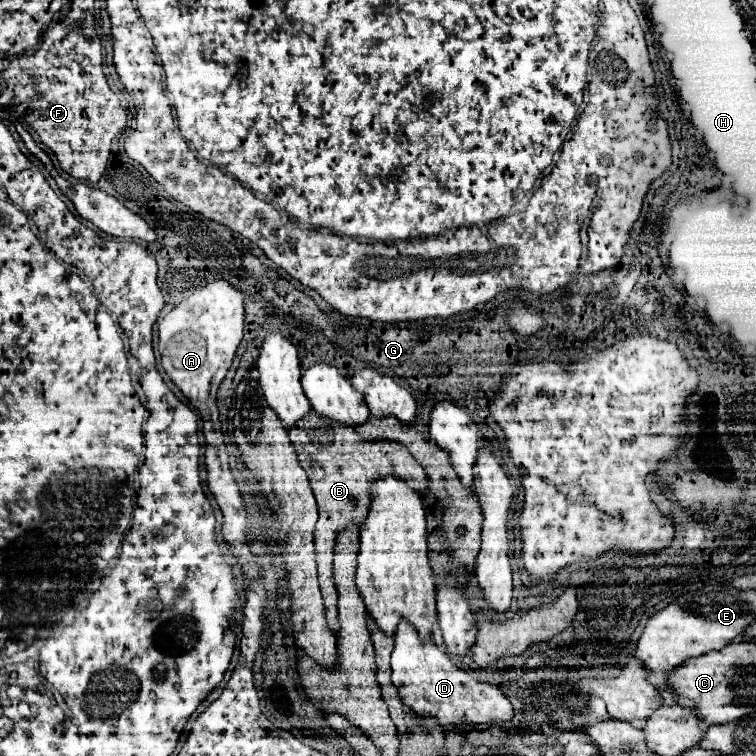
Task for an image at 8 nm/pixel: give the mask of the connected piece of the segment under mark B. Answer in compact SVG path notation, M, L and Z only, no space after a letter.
M315 412L307 414L307 420L301 420L297 426L289 430L291 444L295 446L301 458L309 458L311 462L301 462L305 468L317 506L319 520L315 526L315 554L317 554L317 572L319 586L325 604L327 626L333 630L335 638L339 638L339 620L337 620L337 588L333 582L333 548L337 534L347 528L347 524L355 524L361 528L367 518L367 508L371 506L371 480L379 480L379 476L399 476L407 486L425 496L427 476L425 470L415 462L415 458L407 452L407 448L399 442L363 442L357 432L349 426L341 426L337 422L323 416L315 416Z

